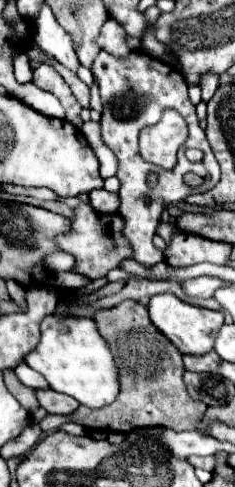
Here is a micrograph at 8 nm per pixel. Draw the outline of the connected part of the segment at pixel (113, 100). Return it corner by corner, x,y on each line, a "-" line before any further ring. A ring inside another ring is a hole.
99,51
91,70
101,87
101,103
103,103
103,113
101,113
101,121
99,121
101,139
117,155
117,161
119,161
119,169
117,169
117,179
121,181
119,213
121,213
121,217
125,217
125,237
129,237
129,241
133,245
135,261
151,267
151,265
163,261
163,253
153,245
153,235
161,221
162,213
173,201
181,201
183,197
187,197
191,193
209,191
219,181
219,163
209,147
205,131
199,127
195,107
191,105
189,95
187,95
185,77
181,77
179,69
175,69
169,63
157,61
155,57
149,57
143,51
133,51
127,57
113,57
107,51
-
167,107
179,111
183,115
183,119
187,121
189,137
185,141
185,149
201,149
205,153
203,163
191,163
187,157
179,157
177,167
173,171
165,171
161,167
155,167
155,165
143,161
143,157
139,155
139,145
137,145
139,131
147,125
157,123
161,119
163,109
167,109
-
151,173
157,175
155,187
147,185
147,177
-
185,173
201,175
203,183
195,189
189,187
183,181

